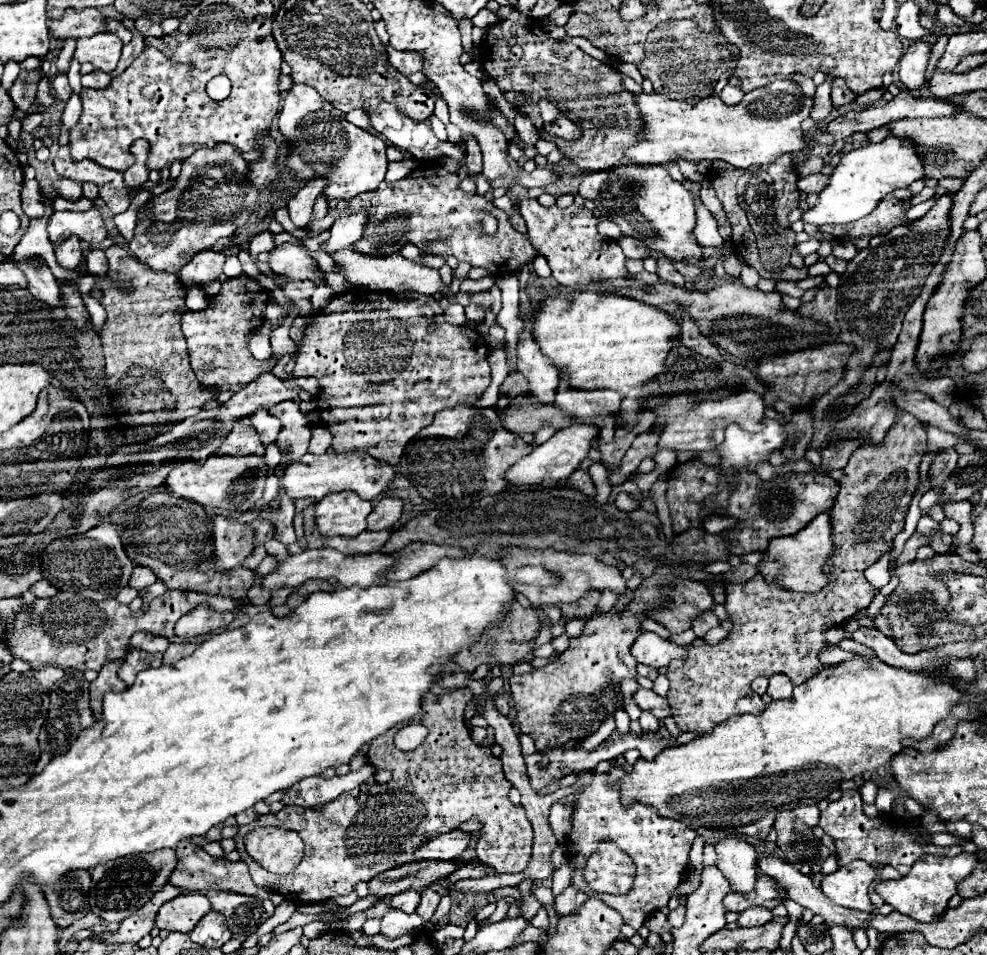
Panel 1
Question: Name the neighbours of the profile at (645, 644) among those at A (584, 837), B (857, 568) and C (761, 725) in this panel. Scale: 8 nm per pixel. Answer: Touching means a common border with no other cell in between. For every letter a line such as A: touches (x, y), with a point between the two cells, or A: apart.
A: apart
B: touches (679, 658)
C: apart

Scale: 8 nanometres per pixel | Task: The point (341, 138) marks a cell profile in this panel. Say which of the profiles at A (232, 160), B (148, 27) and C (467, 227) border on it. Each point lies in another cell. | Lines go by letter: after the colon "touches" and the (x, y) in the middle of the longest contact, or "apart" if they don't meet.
A: apart
B: apart
C: touches (356, 195)

